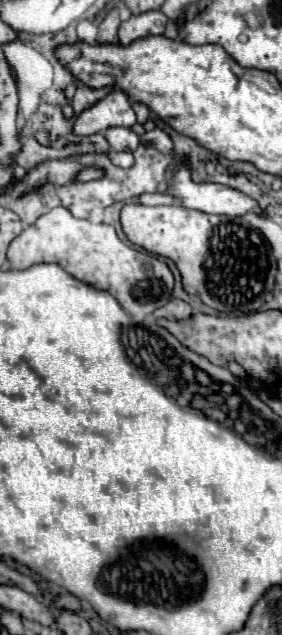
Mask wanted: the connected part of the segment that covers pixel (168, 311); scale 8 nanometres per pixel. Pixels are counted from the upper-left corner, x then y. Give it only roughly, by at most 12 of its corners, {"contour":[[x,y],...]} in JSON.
{"contour":[[171,298],[155,318],[183,320],[193,314],[187,302]]}

